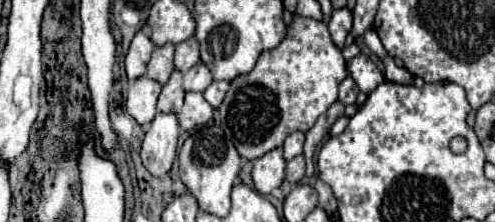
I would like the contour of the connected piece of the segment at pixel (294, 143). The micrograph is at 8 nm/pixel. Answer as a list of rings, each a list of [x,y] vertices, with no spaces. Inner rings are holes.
[[[296,131],[296,133],[288,135],[286,141],[284,141],[284,159],[290,161],[296,155],[300,155],[302,153],[302,145],[304,145],[304,133]]]

